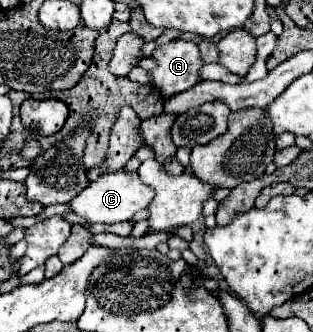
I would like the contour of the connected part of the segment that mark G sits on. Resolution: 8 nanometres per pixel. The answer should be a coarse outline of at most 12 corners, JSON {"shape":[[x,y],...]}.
{"shape":[[173,40],[153,50],[151,78],[169,98],[195,86],[197,44]]}

